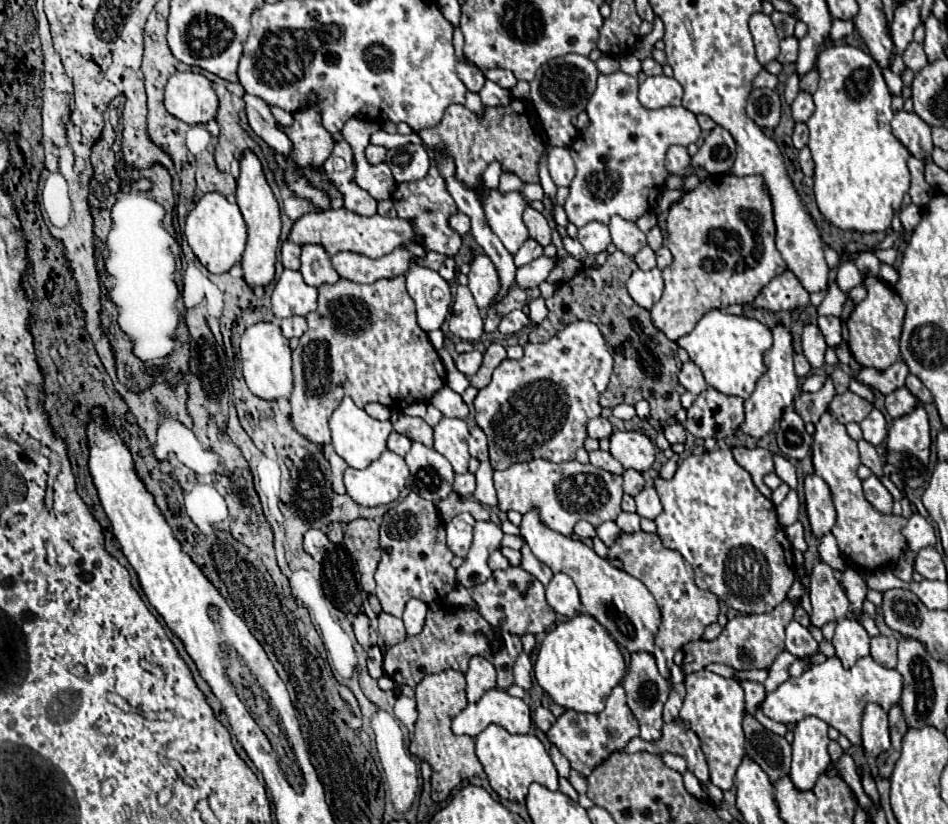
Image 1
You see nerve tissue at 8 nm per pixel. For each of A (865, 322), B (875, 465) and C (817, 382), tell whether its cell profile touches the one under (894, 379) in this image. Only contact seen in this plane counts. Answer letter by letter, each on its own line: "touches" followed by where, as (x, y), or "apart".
A: touches (881, 369)
B: apart
C: apart

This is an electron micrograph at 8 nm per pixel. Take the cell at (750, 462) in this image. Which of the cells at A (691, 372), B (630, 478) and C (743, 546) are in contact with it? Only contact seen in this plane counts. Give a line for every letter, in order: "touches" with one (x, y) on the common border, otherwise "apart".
A: apart
B: apart
C: touches (750, 475)

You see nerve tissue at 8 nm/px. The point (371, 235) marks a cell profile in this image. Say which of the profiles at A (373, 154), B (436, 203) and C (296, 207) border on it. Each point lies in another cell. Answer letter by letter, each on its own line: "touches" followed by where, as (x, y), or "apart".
A: apart
B: touches (412, 226)
C: touches (304, 214)

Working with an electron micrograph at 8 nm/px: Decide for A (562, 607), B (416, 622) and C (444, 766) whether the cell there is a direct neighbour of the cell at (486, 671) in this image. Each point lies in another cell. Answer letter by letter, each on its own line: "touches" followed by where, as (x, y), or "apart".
A: apart
B: apart
C: touches (465, 689)

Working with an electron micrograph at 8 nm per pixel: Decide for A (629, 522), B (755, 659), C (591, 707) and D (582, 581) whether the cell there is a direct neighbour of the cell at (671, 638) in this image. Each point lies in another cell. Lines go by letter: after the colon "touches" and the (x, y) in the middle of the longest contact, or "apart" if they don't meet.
A: touches (630, 532)
B: touches (691, 641)
C: apart
D: touches (652, 596)

